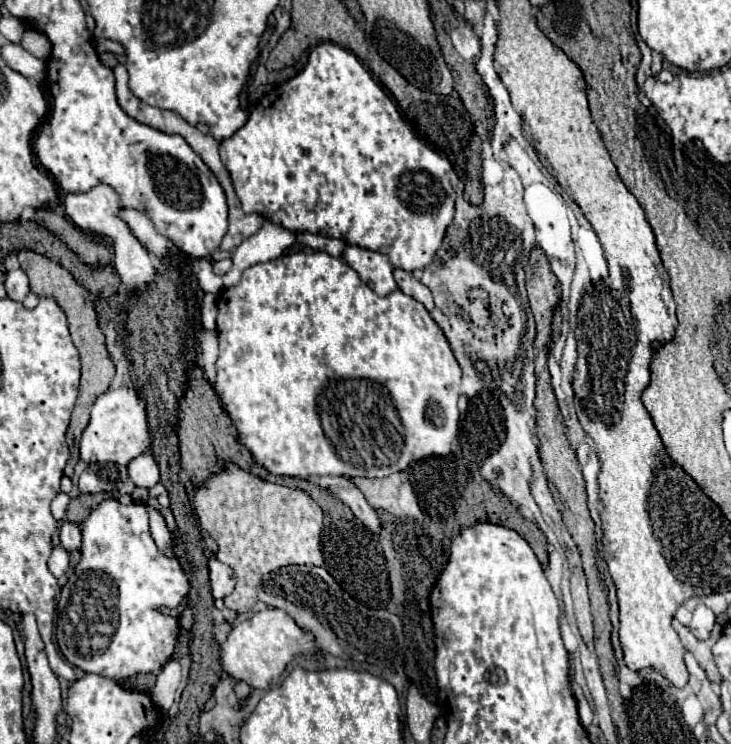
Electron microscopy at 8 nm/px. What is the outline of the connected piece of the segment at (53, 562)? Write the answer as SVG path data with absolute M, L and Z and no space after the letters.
M55 546L53 554L49 558L49 570L59 578L65 574L67 566L69 566L69 552L63 546Z

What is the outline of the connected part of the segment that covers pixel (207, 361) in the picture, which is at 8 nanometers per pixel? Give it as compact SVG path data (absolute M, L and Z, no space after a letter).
M201 328L197 332L197 342L199 342L199 350L201 350L197 362L203 366L207 380L213 384L213 378L215 378L215 360L217 360L217 334L211 332L211 330Z

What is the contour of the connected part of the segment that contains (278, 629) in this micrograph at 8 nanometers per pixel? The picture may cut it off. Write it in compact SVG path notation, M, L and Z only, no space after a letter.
M267 608L263 612L253 614L249 620L243 620L229 632L227 640L221 646L221 664L233 680L243 680L251 688L267 690L279 680L285 666L297 652L313 654L315 648L317 646L313 642L313 636L301 630L293 622L293 618L289 618L283 610Z

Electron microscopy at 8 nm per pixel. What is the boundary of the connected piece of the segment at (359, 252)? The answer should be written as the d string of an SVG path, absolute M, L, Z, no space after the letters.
M347 244L343 258L345 258L345 262L349 262L349 266L353 266L353 270L357 270L361 280L367 278L363 282L371 282L371 286L377 294L385 296L397 288L397 284L393 280L393 266L385 254Z

